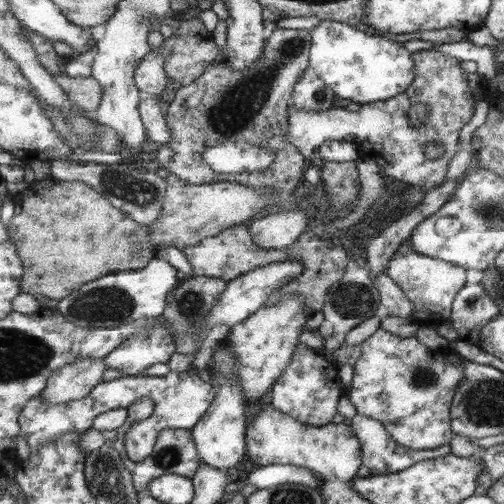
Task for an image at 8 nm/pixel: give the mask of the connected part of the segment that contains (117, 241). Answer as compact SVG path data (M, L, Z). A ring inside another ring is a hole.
M51 176L41 181L34 180L29 184L25 194L17 194L17 196L15 196L14 214L10 219L8 228L10 229L10 235L13 237L15 246L17 246L19 254L22 256L23 264L26 267L22 281L22 292L33 295L40 294L43 297L46 296L49 299L51 298L57 301L67 298L67 296L73 294L76 290L79 290L84 284L97 280L102 276L107 276L107 274L143 270L143 268L145 268L156 256L156 248L154 247L154 242L151 240L149 228L139 224L139 222L131 218L131 215L119 210L114 204L111 204L111 202L105 198L105 195L101 194L98 189L83 182L57 181L57 179L51 178Z

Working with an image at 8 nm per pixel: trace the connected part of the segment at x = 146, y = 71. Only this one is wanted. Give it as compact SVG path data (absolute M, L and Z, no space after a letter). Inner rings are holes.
M151 51L143 62L139 63L135 73L135 84L138 84L143 95L161 96L161 92L167 86L169 75L165 71L165 55Z

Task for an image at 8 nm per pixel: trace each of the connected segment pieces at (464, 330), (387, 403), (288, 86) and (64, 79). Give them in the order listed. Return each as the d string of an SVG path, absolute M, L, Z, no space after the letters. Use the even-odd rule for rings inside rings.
M482 282L467 283L457 295L448 321L458 334L457 340L479 345L483 327L501 313Z
M382 326L379 330L363 342L361 356L354 364L355 378L351 389L347 390L350 402L355 404L358 414L369 416L386 425L398 444L414 450L435 450L443 446L451 445L454 440L452 428L451 408L457 388L466 380L463 365L451 363L447 356L454 352L451 345L446 348L431 350L425 344L421 344L415 336L403 337L403 335L391 334Z
M279 27L268 36L266 48L257 63L235 69L229 63L214 61L199 79L187 86L182 85L175 93L166 115L167 125L171 129L169 144L173 147L175 156L169 164L163 164L165 169L169 169L189 185L233 179L238 184L259 190L275 188L281 190L277 197L277 206L291 197L301 184L301 178L304 178L307 157L293 143L289 143L285 136L289 130L289 108L294 102L295 85L311 67L311 40L311 30L285 30ZM265 129L271 129L273 133L273 139L269 142L261 139L261 133ZM232 139L243 139L251 144L272 147L276 151L276 160L270 167L270 172L247 173L234 177L216 173L205 162L203 153L209 147L231 142Z
M61 73L55 75L55 81L67 91L69 99L81 110L95 112L103 100L103 85L92 76L89 78L75 78Z

